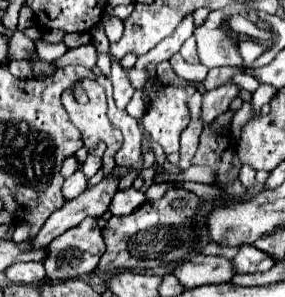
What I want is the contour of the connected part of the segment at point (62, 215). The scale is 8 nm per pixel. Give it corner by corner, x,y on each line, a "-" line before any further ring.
106,177
92,189
84,191
82,195
78,195
76,199
64,203
64,207
60,207
52,217
48,217
48,223
44,223
44,227
38,231
38,235
30,241
32,247
48,247
48,243
52,243
52,239
56,239
58,235
62,235
64,231
68,231
70,227
76,227
82,219
86,217
100,217
114,193
116,193
116,177
112,177
114,183
106,183

